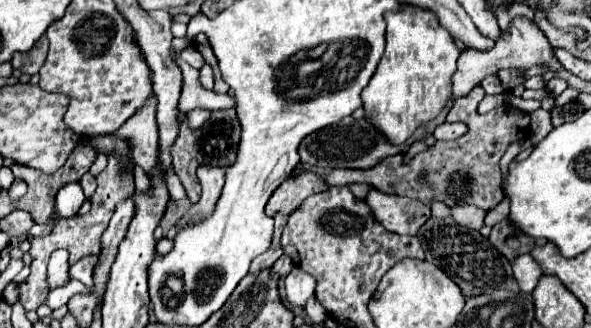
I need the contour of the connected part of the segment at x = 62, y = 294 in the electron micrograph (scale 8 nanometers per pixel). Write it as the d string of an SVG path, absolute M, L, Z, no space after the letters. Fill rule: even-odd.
M68 281L66 285L48 291L46 305L48 305L50 309L58 309L58 307L66 305L68 299L70 299L72 295L76 295L76 293L90 293L90 289L88 289L84 283L80 283L80 281L76 281L76 283L74 283L74 281Z

